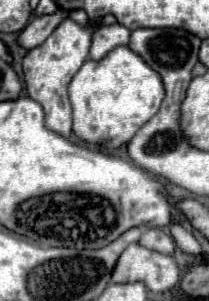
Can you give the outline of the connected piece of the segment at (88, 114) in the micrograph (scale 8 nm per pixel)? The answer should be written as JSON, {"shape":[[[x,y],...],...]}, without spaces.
{"shape":[[[128,46],[114,48],[106,58],[102,60],[86,60],[82,68],[76,72],[68,86],[70,104],[74,112],[74,134],[90,144],[106,144],[108,148],[118,148],[124,142],[128,142],[138,128],[142,128],[158,110],[166,96],[162,78],[156,70],[152,70],[136,52],[132,52]]]}

